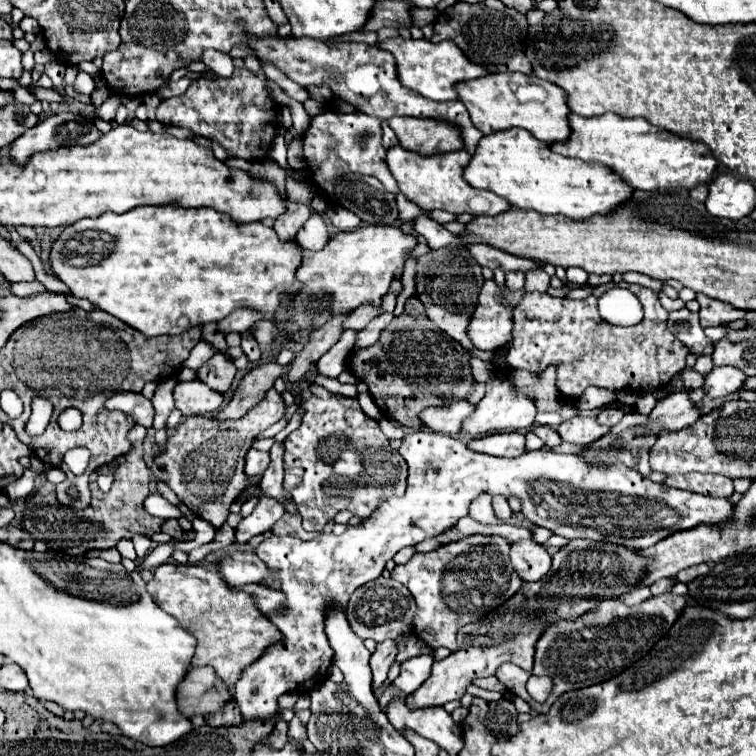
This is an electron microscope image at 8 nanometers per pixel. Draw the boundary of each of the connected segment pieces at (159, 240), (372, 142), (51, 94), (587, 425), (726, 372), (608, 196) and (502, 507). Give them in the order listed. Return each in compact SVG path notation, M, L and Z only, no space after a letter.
M139 207L139 209L131 209L127 213L103 213L99 217L93 219L83 219L77 221L75 225L69 225L63 229L63 233L55 239L51 253L49 253L49 261L51 261L51 269L49 273L55 275L57 279L61 279L71 295L75 295L77 299L89 299L97 309L121 319L123 323L131 325L133 329L145 333L147 337L157 337L157 335L179 335L185 333L189 327L195 325L205 325L211 321L221 321L225 319L233 309L237 307L249 307L255 311L265 313L267 317L273 317L279 303L281 303L281 295L283 293L297 293L301 289L299 281L293 281L295 277L295 269L299 267L301 261L301 249L297 243L287 241L281 243L277 233L269 227L265 227L263 223L245 223L245 225L237 225L229 215L219 213L211 207L199 207L199 209L181 209L181 207Z
M325 111L311 117L311 125L305 131L305 161L311 169L311 179L315 185L323 187L327 193L333 195L333 181L343 173L369 173L375 175L387 191L397 193L397 181L391 177L391 171L385 163L385 147L381 145L381 121L361 113L333 113Z
M35 89L33 93L35 93L37 101L47 101L47 103L57 101L57 103L63 103L61 93L59 93L59 91L55 91L55 89Z
M573 417L569 421L563 421L557 427L557 433L561 435L563 441L579 443L579 445L589 445L591 441L597 441L599 437L603 437L603 433L609 433L609 429L599 425L591 417Z
M713 367L711 373L705 377L703 389L705 389L705 395L709 395L713 399L727 397L727 395L735 393L743 385L745 379L747 379L747 375L743 375L735 367Z
M517 127L483 137L463 175L471 187L493 191L509 199L517 209L533 209L545 215L561 213L573 221L611 215L619 205L629 201L635 191L621 177L615 177L607 165L557 155L547 143Z
M493 497L492 501L493 509L495 509L495 515L499 519L509 519L509 503L505 497Z

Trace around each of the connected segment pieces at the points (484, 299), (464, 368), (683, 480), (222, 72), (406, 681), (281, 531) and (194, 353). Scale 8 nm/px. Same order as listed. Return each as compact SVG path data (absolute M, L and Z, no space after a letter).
M485 281L479 293L477 307L467 327L467 335L471 337L471 343L483 351L497 351L511 339L513 303L517 303L523 297L523 291L511 293L509 289L505 289L503 301L499 303L495 299L495 291L497 291L497 283Z
M423 313L421 315L399 315L391 321L391 325L381 333L381 339L369 349L355 349L349 357L349 369L353 375L369 387L369 393L381 413L387 419L393 419L405 427L421 429L419 411L429 405L449 405L451 401L465 399L465 395L475 387L475 379L469 367L469 351L463 349L457 341L447 337L447 333L439 331Z
M687 473L669 477L665 485L671 485L675 489L685 489L709 497L731 497L735 493L733 481L723 475L703 475L703 473Z
M207 49L205 53L201 53L201 61L207 65L209 71L213 71L219 77L229 77L233 73L233 61L227 53Z
M433 653L407 659L405 663L401 663L401 673L393 681L393 685L399 687L399 689L403 689L407 695L413 693L413 691L417 691L427 681L427 677L431 675L433 661L435 661Z
M285 513L285 515L273 525L273 533L275 533L275 535L303 537L305 531L303 531L303 527L301 527L301 517L299 517L299 513L295 513L295 515Z
M201 340L191 350L189 357L183 363L183 367L197 370L212 357L213 353L214 351L212 350L212 345Z

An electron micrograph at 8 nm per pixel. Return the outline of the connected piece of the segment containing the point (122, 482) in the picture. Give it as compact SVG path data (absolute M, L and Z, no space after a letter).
M135 425L127 439L131 443L131 451L125 453L125 463L117 469L113 487L109 493L103 493L97 483L91 483L91 505L81 511L73 511L65 505L59 505L55 485L43 483L35 489L31 497L27 497L27 507L23 511L23 529L31 533L35 541L45 541L51 549L61 551L65 555L79 557L85 551L101 551L115 549L121 539L131 539L133 535L153 535L159 531L163 519L149 515L143 508L143 502L148 496L151 471L143 461L143 439L147 429Z

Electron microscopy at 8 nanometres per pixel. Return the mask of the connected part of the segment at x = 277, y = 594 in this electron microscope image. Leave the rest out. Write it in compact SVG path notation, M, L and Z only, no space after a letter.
M243 585L243 587L239 587L239 591L249 593L255 601L255 607L259 607L263 613L279 607L283 603L283 597L285 597L281 591L273 591L273 589L263 587L263 585Z

